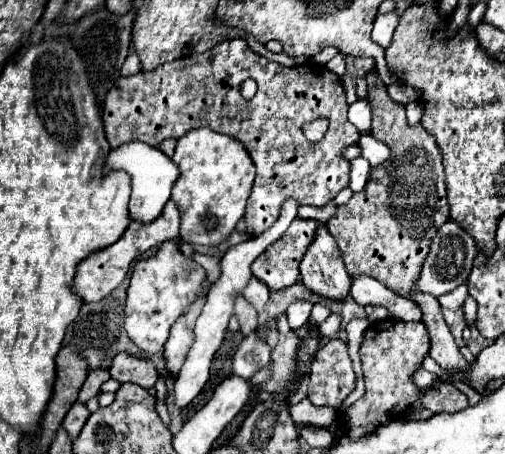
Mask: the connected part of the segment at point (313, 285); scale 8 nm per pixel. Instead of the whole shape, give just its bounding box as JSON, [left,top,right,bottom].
[299,225,349,301]

